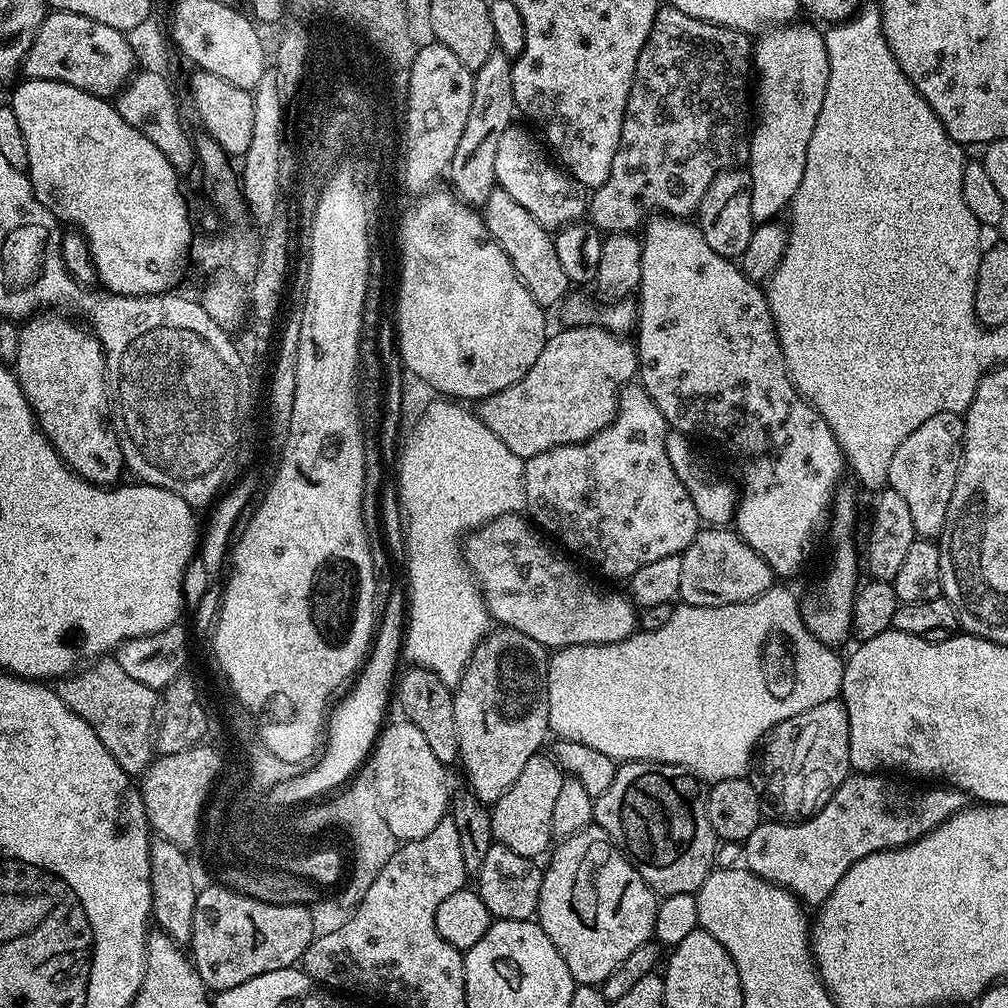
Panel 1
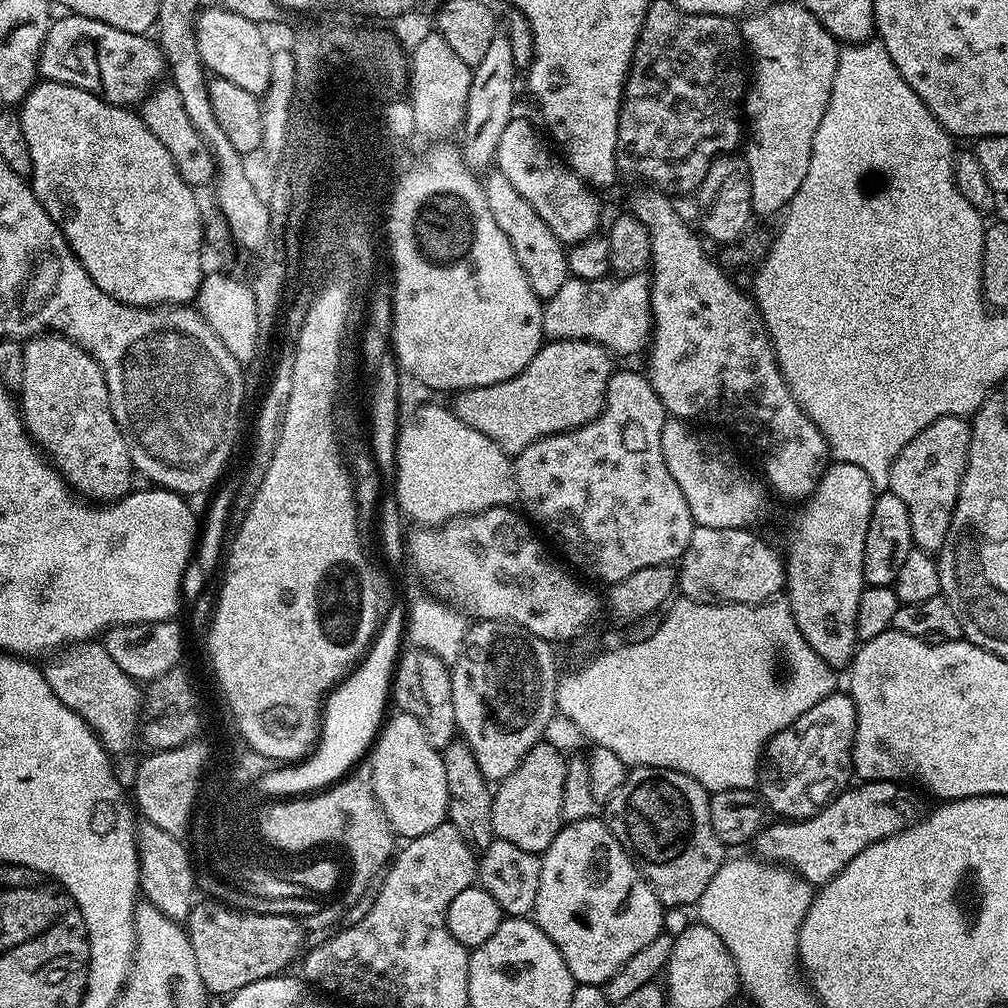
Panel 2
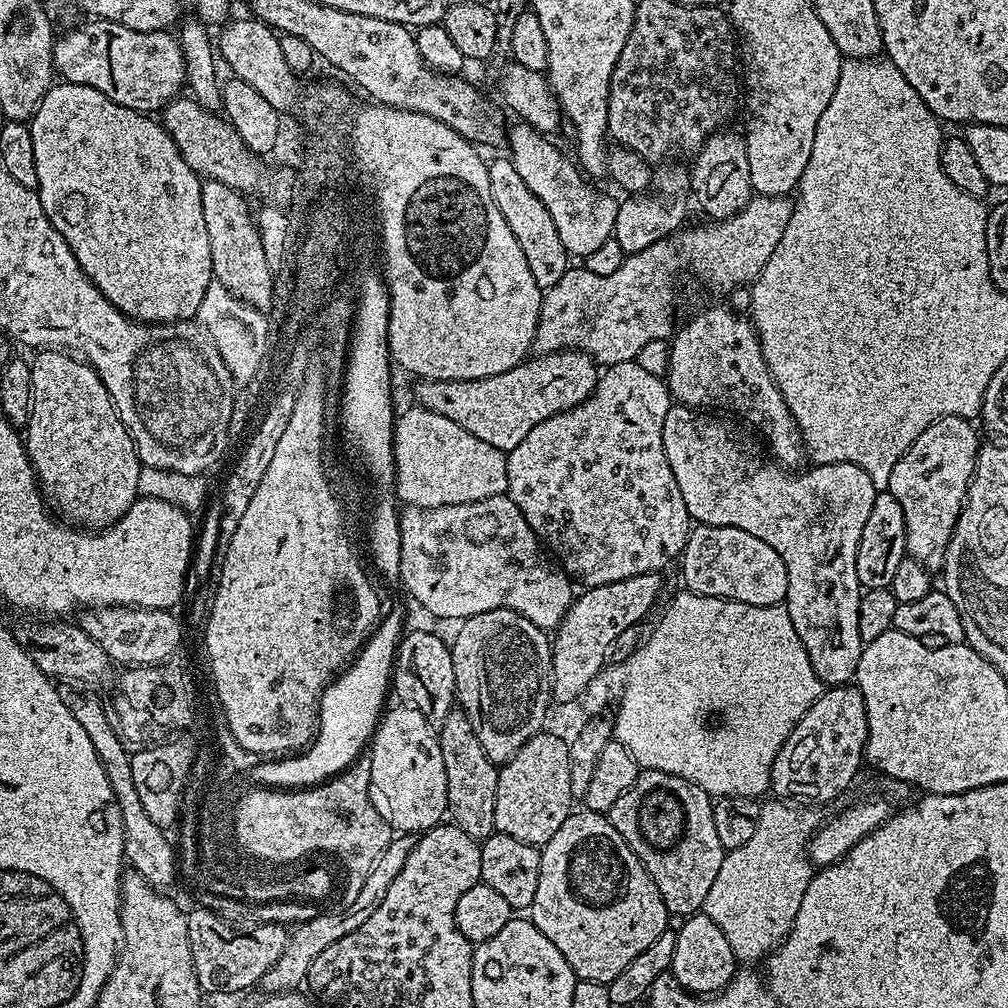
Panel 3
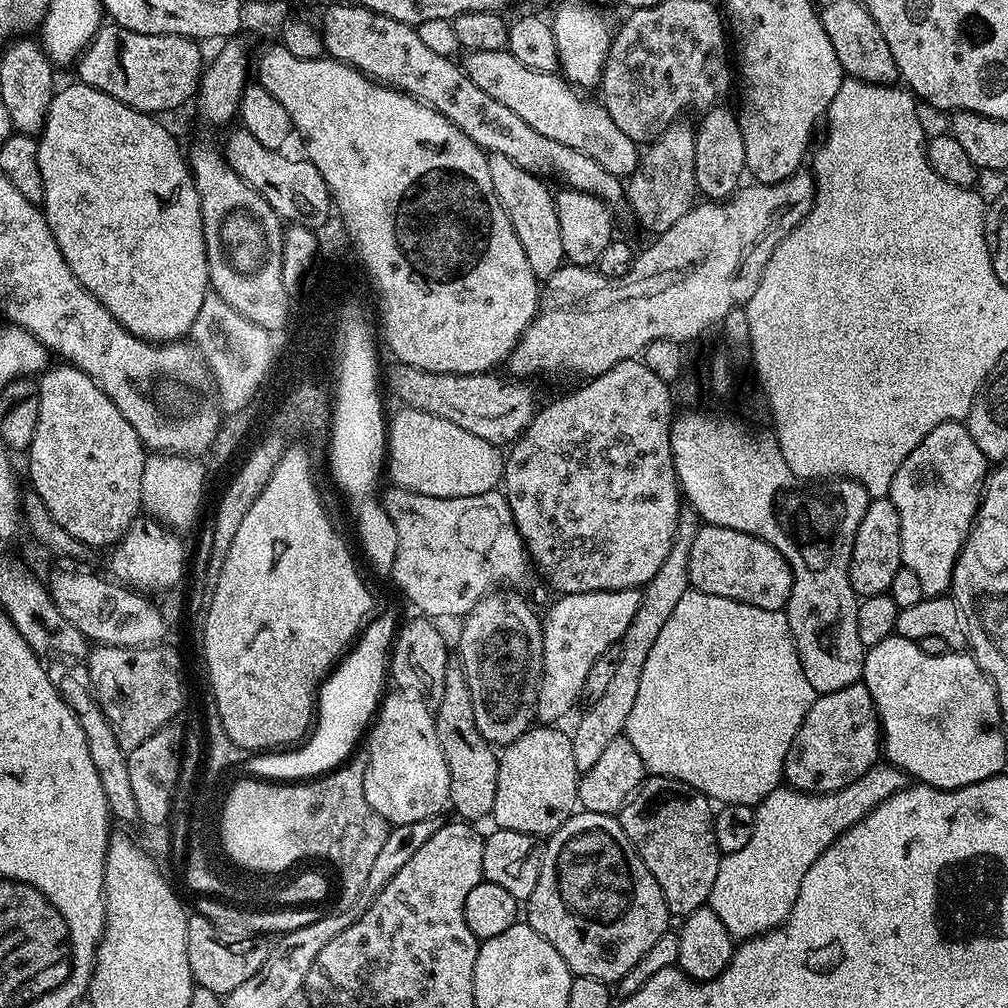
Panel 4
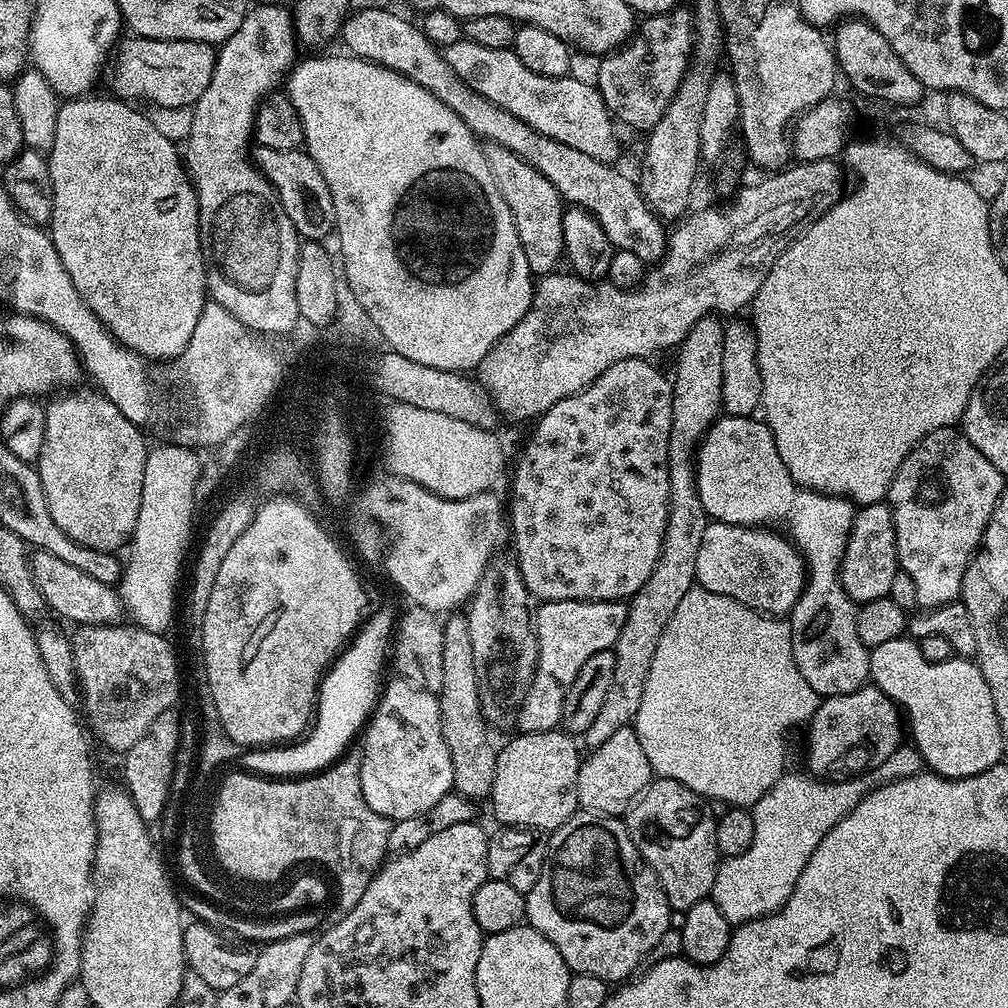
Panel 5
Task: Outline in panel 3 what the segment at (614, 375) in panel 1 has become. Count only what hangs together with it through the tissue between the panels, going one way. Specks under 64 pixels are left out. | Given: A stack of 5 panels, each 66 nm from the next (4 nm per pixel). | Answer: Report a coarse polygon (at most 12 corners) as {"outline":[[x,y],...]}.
{"outline":[[584,352],[473,380],[420,380],[415,403],[510,453],[596,389]]}

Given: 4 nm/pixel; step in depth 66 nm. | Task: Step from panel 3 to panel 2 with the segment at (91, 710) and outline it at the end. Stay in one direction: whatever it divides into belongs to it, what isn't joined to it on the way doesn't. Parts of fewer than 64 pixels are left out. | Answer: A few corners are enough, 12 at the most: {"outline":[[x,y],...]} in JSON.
{"outline":[[136,830],[143,899],[187,921],[198,887],[181,837]]}

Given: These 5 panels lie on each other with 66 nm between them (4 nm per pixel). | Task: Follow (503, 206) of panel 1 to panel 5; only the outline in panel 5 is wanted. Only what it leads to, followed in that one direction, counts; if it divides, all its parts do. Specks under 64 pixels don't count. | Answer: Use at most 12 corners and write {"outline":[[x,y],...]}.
{"outline":[[483,150],[530,270],[564,252],[565,201],[514,150]]}

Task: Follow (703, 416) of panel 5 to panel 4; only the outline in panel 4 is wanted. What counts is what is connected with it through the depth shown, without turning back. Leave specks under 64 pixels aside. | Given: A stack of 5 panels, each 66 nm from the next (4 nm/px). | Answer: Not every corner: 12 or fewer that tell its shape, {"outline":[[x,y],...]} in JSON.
{"outline":[[681,507],[670,554],[642,589],[602,698],[571,729],[574,766],[590,770],[624,731],[642,666],[690,591],[701,527]]}

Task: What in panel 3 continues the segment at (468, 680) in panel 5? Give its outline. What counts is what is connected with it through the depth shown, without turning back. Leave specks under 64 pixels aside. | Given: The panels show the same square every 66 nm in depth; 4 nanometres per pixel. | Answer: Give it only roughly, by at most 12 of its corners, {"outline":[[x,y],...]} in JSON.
{"outline":[[463,709],[440,722],[451,823],[493,834],[499,767]]}

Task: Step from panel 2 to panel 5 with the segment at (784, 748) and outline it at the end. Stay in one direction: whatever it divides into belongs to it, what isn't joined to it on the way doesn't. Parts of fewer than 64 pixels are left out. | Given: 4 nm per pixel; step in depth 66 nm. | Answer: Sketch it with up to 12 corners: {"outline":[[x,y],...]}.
{"outline":[[875,684],[823,697],[808,728],[817,778],[863,776],[902,743]]}

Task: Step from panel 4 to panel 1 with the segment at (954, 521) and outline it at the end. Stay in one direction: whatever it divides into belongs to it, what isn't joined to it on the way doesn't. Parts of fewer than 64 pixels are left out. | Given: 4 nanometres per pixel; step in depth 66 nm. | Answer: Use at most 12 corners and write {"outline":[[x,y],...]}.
{"outline":[[959,412],[894,450],[887,487],[917,537],[944,533],[963,451]]}

